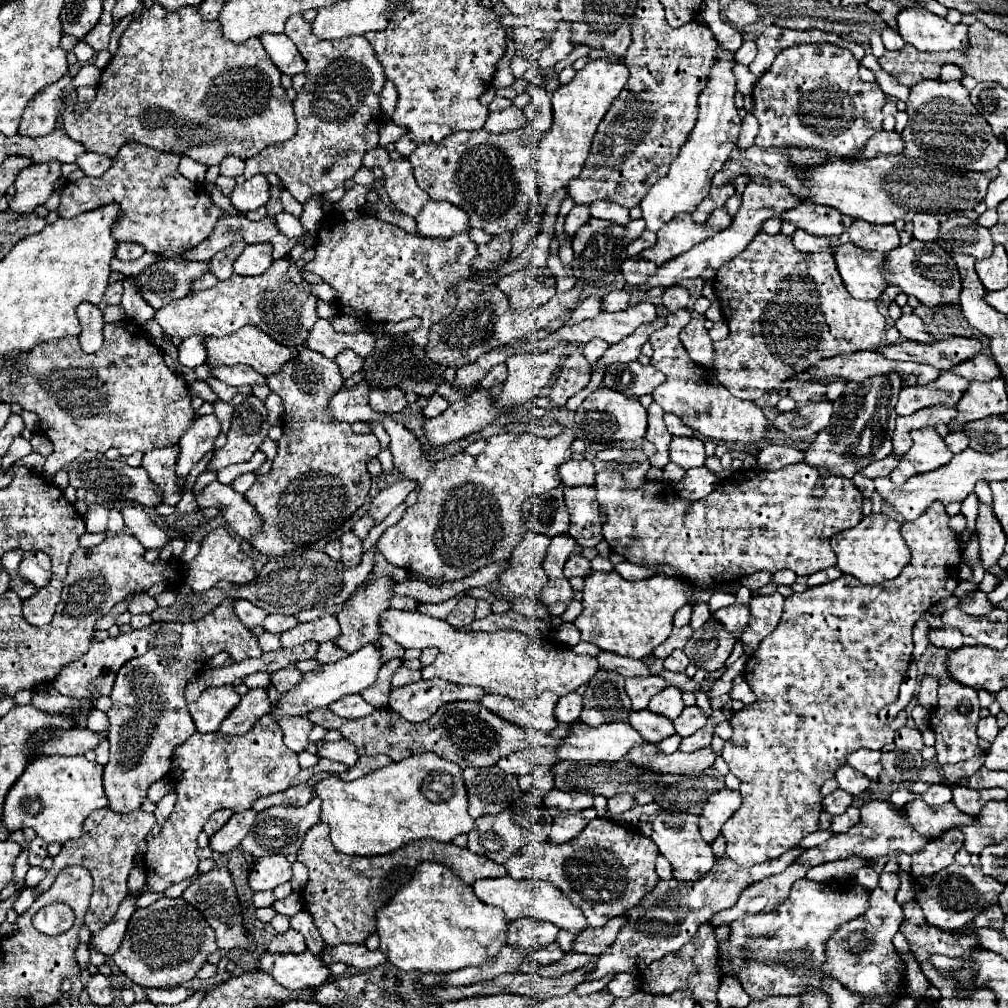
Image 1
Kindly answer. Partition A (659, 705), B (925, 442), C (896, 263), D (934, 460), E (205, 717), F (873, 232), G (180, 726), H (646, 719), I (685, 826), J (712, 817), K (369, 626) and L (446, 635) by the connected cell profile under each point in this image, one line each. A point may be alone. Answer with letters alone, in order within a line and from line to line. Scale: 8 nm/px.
A
B D
C
E
F
G
H
I
J
K
L

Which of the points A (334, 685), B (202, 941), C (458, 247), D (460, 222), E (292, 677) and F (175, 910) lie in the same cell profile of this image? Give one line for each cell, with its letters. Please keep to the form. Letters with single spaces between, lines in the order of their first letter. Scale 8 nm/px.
A
B F
C
D
E

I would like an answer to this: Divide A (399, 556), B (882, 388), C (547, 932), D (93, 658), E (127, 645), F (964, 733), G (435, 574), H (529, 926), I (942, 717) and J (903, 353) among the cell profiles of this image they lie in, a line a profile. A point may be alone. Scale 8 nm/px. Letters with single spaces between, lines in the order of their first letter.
A G
B
C H
D E
F I
J

